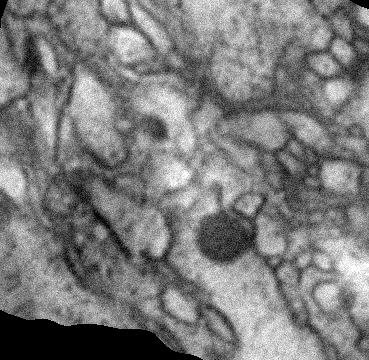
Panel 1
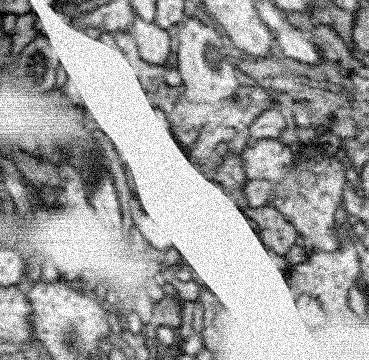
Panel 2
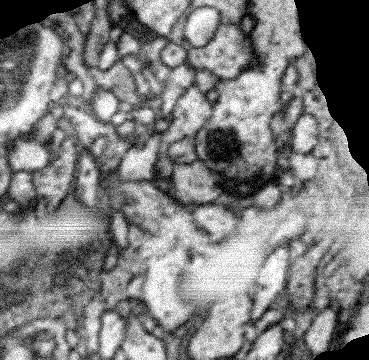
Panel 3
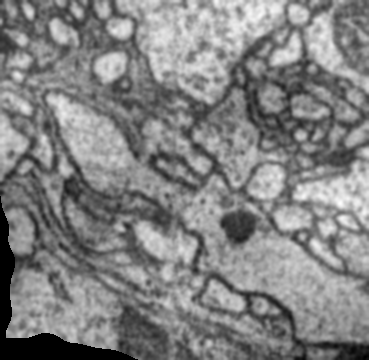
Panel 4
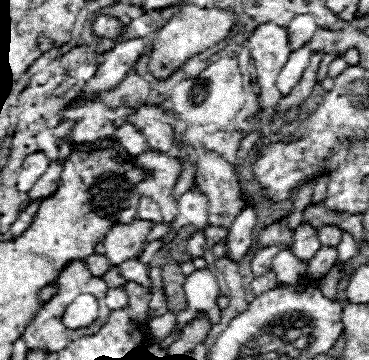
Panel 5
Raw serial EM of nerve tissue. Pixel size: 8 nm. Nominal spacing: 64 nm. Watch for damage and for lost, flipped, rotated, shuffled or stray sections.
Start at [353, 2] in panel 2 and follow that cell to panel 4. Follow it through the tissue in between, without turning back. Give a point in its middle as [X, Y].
[13, 231]

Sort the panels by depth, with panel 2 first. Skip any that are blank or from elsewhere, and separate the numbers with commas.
2, 3, 5, 1, 4

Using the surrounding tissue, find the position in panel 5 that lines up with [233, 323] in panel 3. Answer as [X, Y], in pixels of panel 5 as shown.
[174, 32]

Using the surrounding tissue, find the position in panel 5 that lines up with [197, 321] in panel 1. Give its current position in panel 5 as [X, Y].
[23, 191]

